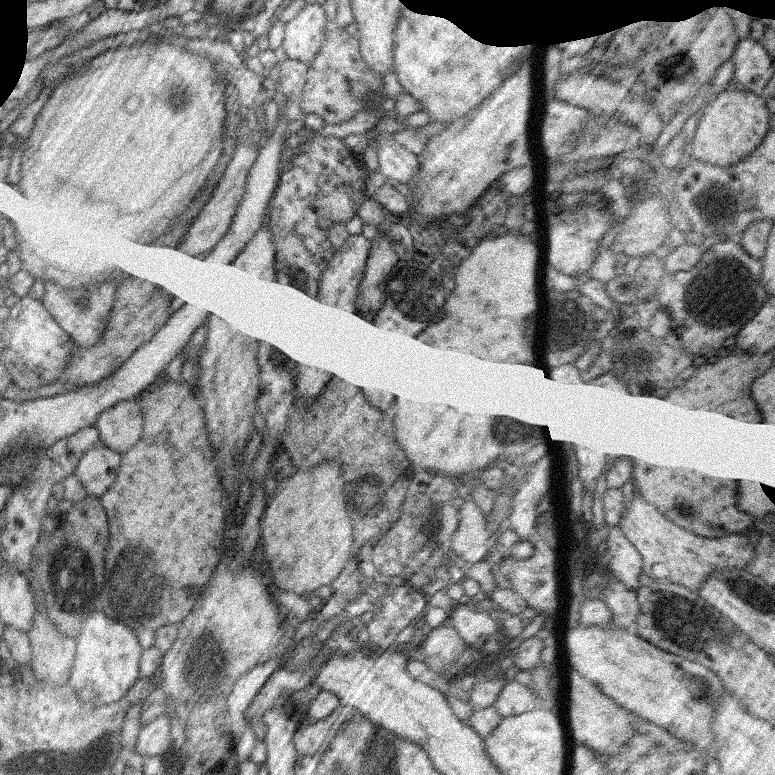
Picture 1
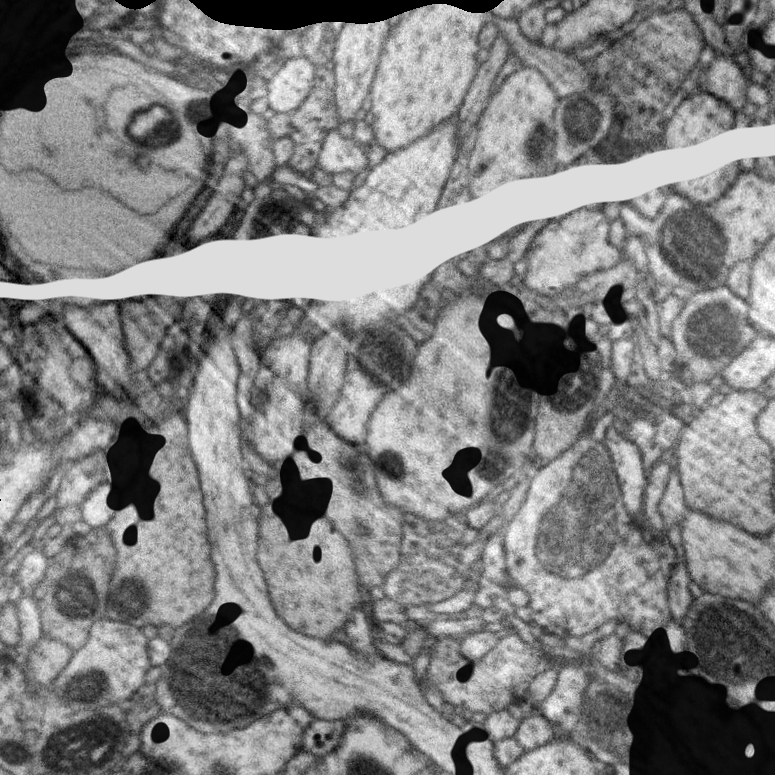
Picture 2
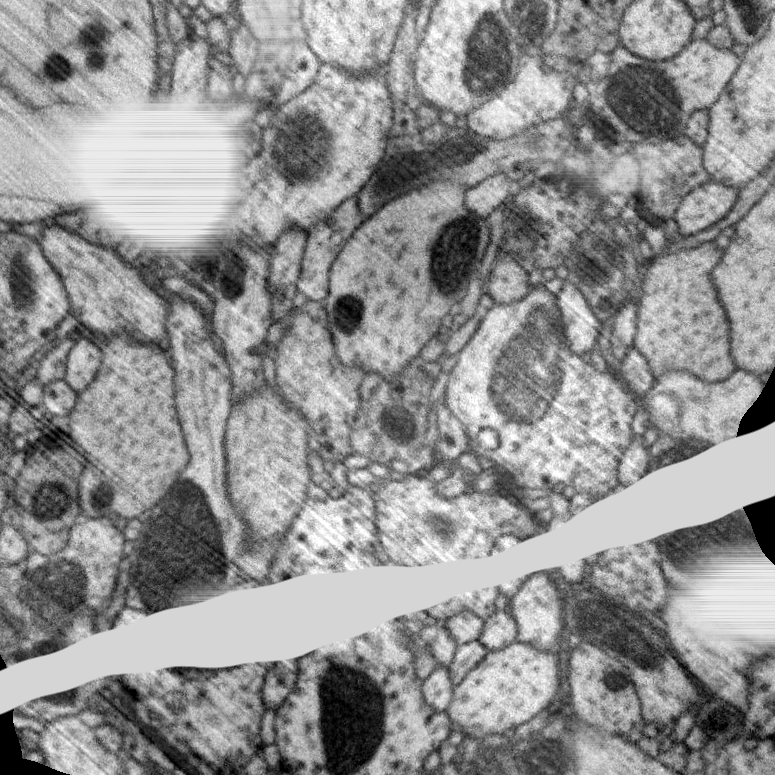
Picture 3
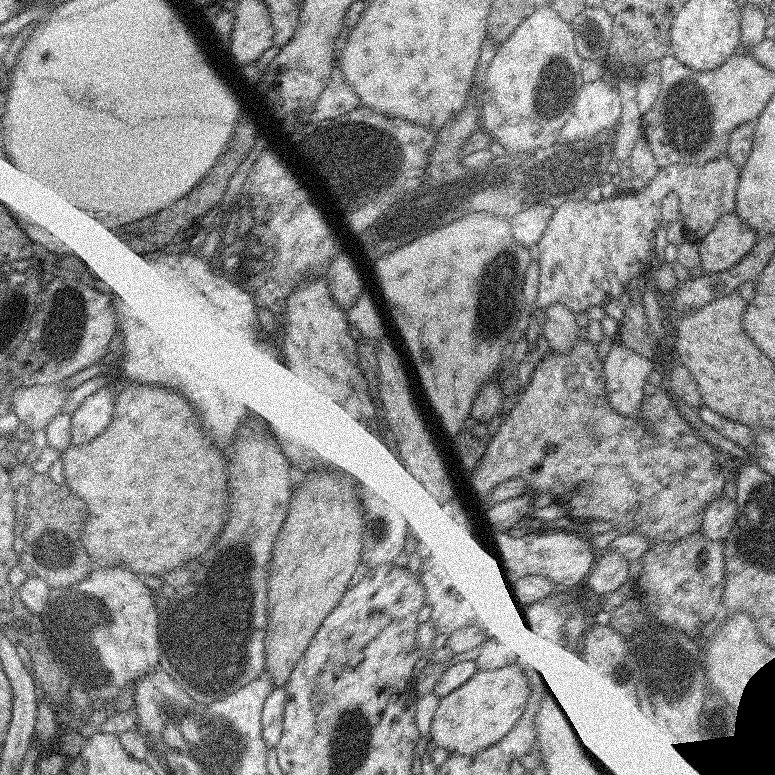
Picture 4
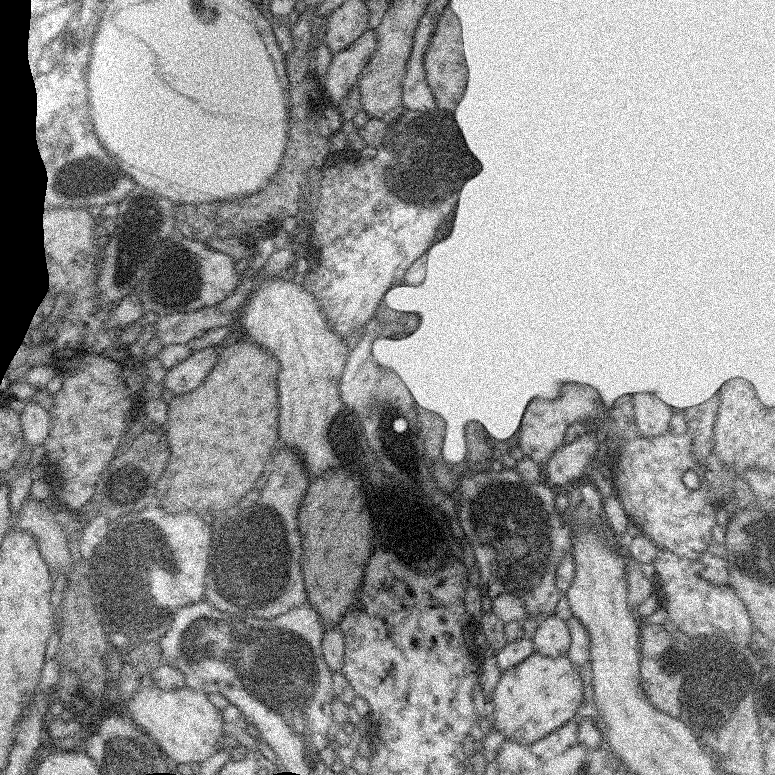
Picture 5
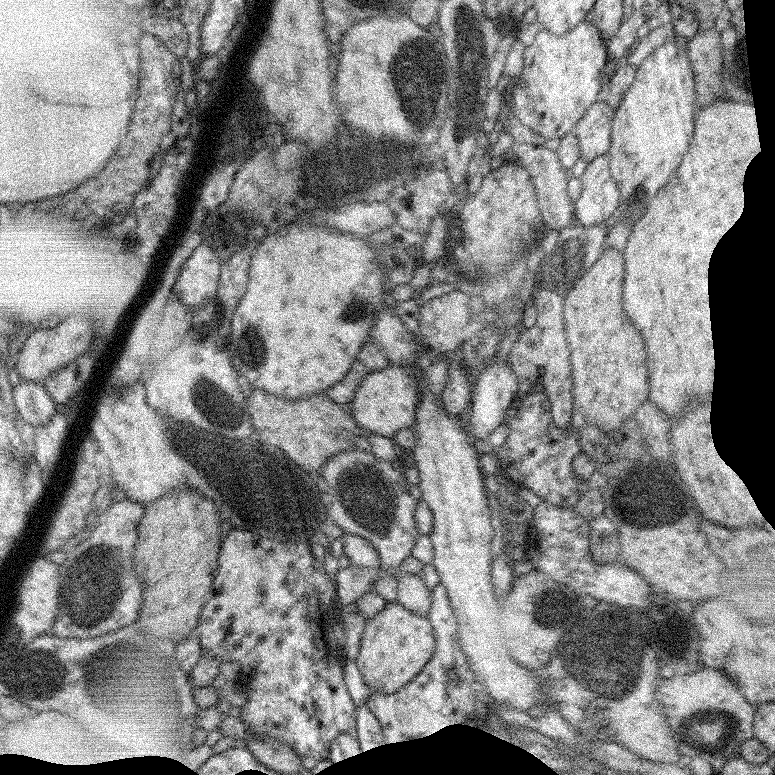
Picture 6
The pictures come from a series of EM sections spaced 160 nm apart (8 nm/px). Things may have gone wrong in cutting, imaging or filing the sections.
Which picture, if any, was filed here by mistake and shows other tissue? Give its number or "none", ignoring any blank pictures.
none

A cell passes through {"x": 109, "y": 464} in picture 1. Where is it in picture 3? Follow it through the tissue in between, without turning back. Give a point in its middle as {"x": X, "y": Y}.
{"x": 59, "y": 399}

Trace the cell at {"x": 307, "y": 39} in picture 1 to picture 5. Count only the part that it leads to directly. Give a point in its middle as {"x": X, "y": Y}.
{"x": 350, "y": 20}

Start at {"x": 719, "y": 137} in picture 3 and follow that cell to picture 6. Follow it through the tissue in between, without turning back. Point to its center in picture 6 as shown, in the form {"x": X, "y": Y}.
{"x": 652, "y": 128}

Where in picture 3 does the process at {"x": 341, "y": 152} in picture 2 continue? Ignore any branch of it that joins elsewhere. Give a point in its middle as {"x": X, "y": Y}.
{"x": 251, "y": 10}

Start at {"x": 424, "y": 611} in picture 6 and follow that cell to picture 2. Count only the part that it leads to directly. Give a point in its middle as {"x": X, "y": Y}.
{"x": 536, "y": 731}

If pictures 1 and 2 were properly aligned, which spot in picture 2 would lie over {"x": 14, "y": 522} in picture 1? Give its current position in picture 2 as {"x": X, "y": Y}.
{"x": 20, "y": 547}

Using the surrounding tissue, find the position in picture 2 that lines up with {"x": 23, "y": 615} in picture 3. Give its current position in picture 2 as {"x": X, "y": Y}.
{"x": 38, "y": 717}

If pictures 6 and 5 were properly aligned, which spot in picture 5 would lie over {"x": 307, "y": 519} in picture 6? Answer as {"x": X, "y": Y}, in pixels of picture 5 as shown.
{"x": 450, "y": 572}

